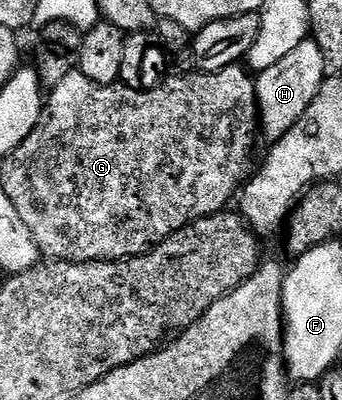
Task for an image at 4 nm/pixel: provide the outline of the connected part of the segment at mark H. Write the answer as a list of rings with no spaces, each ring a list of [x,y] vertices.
[[[308,36],[301,44],[297,44],[297,48],[293,48],[293,52],[289,52],[289,56],[285,56],[278,64],[273,64],[273,68],[265,68],[255,78],[261,134],[262,137],[267,137],[268,143],[285,136],[285,132],[289,132],[289,128],[293,128],[293,124],[301,120],[305,108],[313,104],[326,74],[321,48],[314,38]]]

